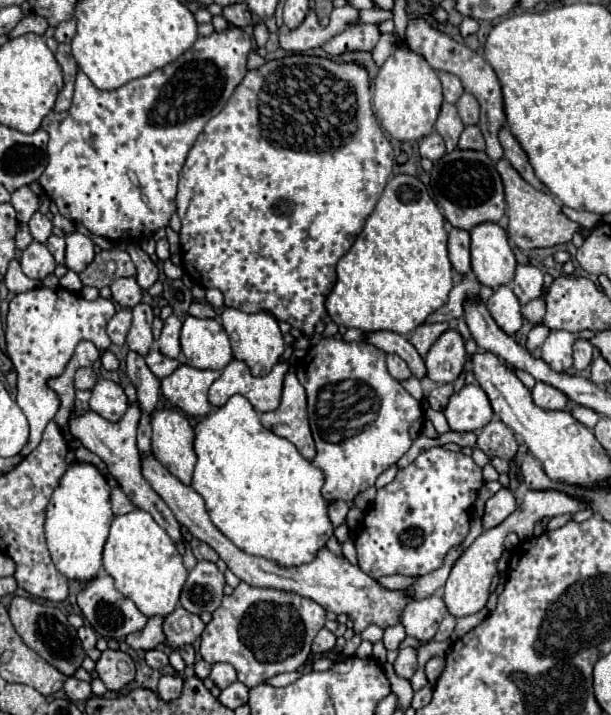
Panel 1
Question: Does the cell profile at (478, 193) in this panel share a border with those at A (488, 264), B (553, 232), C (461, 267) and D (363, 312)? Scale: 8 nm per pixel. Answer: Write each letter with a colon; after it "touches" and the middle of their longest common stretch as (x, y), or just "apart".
A: touches (482, 223)
B: touches (502, 187)
C: touches (459, 227)
D: touches (436, 203)

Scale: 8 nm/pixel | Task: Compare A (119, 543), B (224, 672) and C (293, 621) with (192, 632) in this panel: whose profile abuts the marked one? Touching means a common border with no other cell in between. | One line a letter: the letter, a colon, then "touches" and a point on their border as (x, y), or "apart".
A: touches (171, 611)
B: apart
C: touches (200, 633)

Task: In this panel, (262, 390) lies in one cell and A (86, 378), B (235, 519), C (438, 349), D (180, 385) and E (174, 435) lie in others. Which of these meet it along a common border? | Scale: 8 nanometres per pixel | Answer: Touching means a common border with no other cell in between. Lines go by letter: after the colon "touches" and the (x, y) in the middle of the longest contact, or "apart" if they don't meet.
A: apart
B: touches (243, 397)
C: apart
D: touches (208, 391)
E: apart

